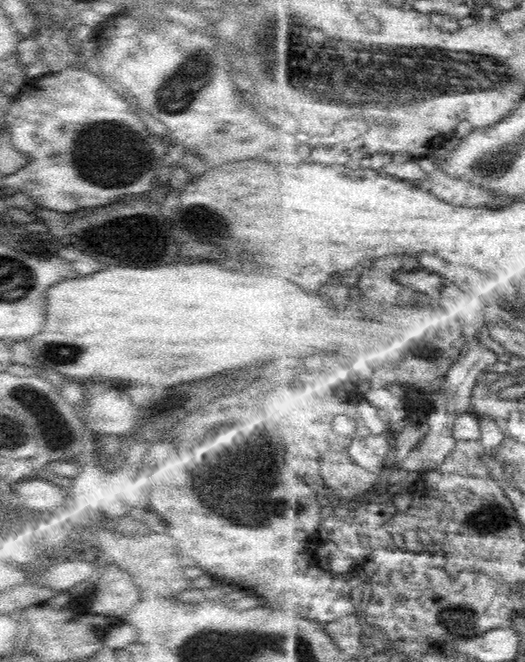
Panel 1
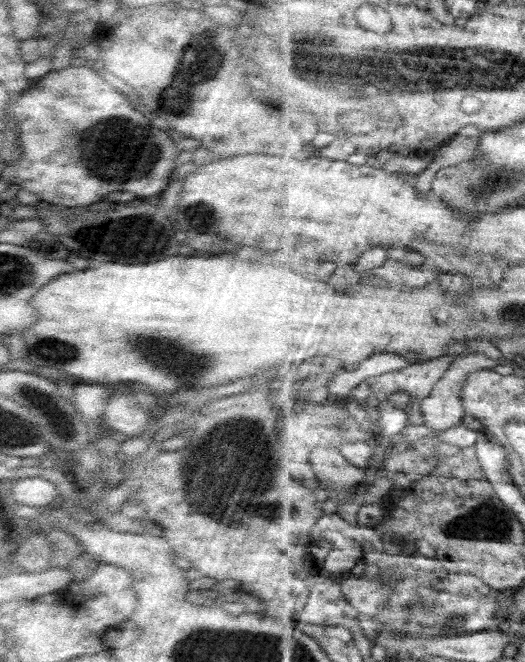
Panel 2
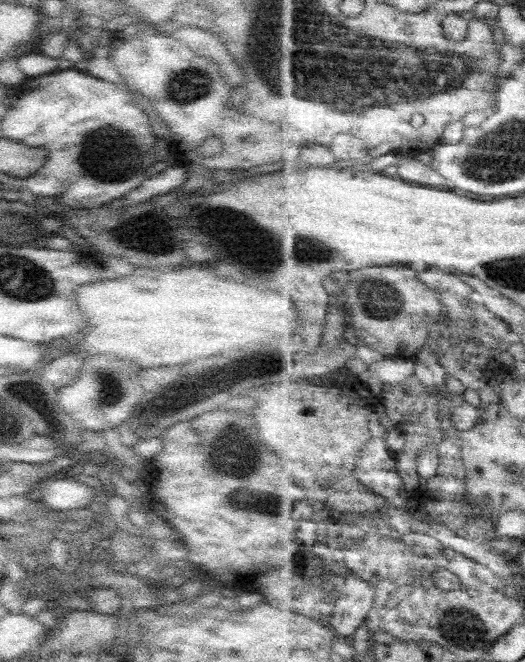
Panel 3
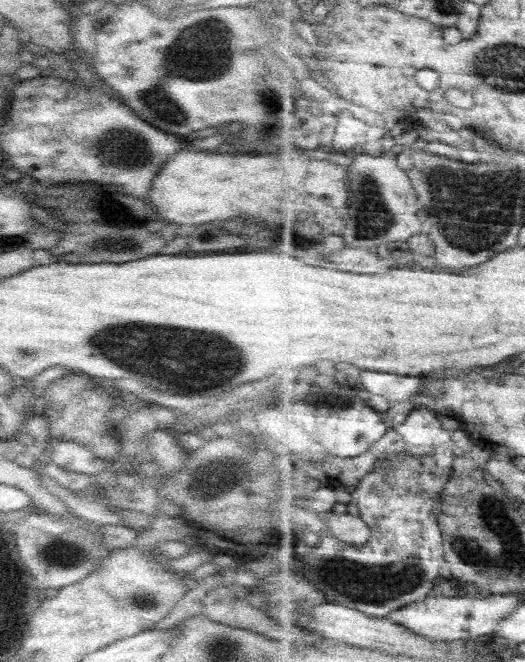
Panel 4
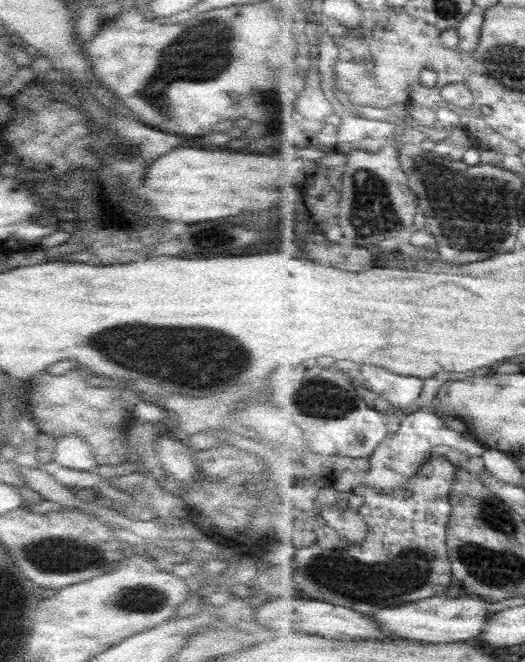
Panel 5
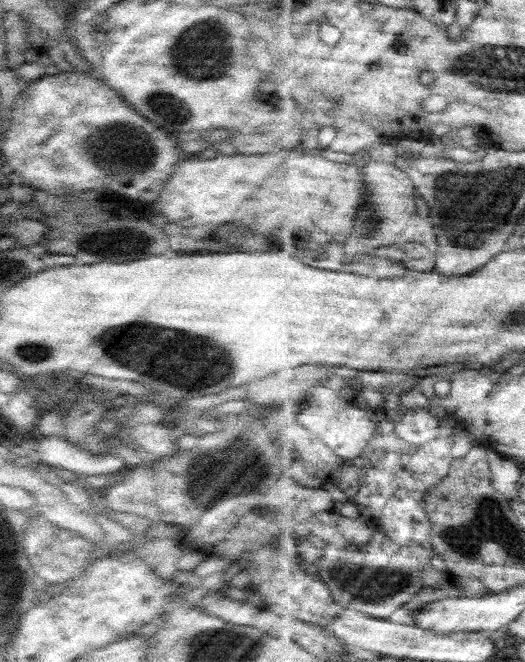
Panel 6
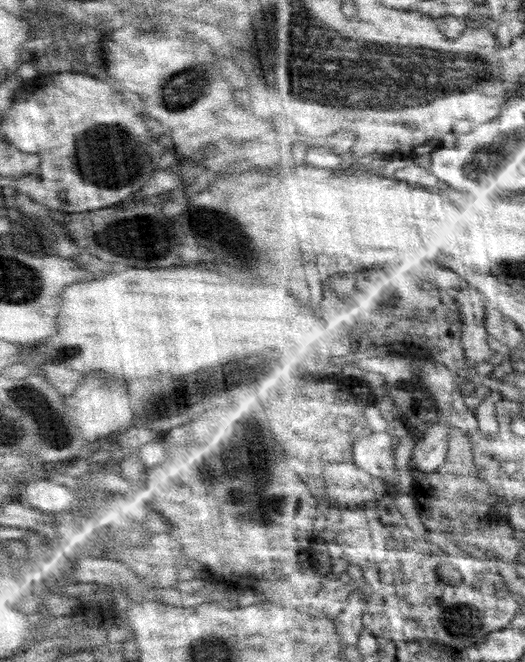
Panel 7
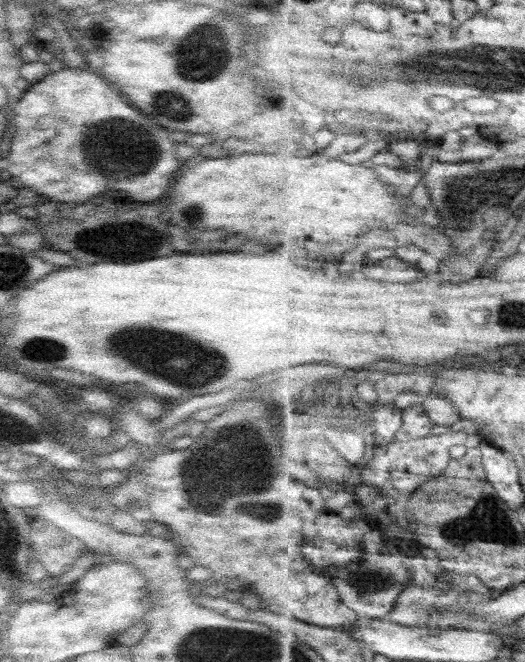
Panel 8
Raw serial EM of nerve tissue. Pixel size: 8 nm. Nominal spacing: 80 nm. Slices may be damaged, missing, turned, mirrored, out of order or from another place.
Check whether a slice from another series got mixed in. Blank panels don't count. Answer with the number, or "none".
none

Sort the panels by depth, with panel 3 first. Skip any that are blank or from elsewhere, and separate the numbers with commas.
3, 7, 1, 2, 8, 6, 4, 5

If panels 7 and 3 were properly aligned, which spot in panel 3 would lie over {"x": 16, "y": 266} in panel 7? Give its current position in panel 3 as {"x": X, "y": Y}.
{"x": 20, "y": 263}

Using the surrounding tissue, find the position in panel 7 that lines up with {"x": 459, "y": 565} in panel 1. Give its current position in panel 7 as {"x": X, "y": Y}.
{"x": 458, "y": 565}

